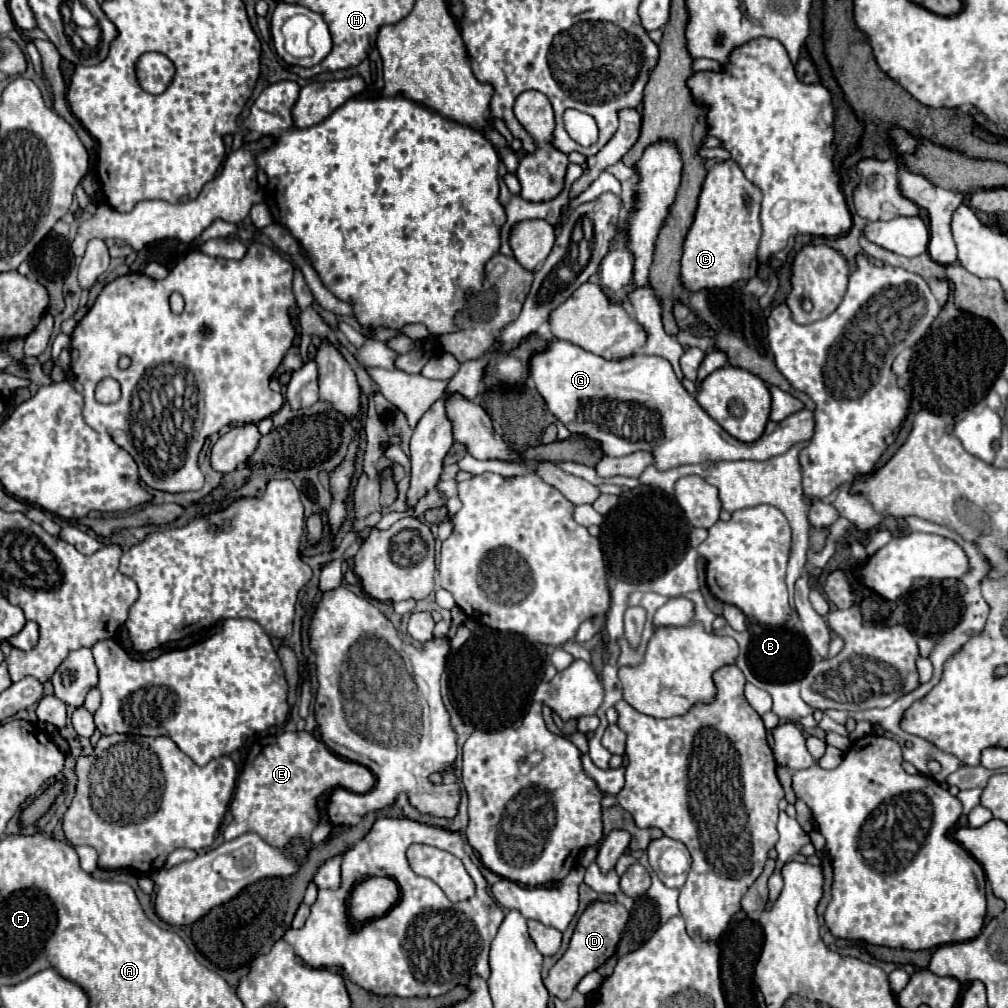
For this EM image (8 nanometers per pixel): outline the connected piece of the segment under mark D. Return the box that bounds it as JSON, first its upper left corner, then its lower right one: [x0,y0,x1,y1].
[544,902,628,1000]

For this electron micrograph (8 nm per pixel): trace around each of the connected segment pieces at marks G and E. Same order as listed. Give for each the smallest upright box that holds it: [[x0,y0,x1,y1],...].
[[530,340,814,470],[224,730,374,858]]

